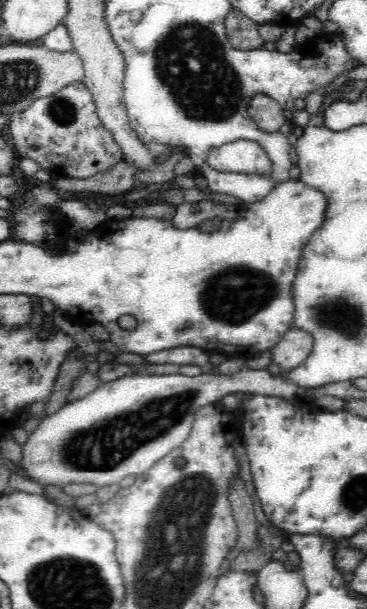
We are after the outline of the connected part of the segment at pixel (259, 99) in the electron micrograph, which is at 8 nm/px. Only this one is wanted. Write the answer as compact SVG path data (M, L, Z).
M256 94L250 102L249 114L263 132L277 132L286 123L283 108L264 94Z

